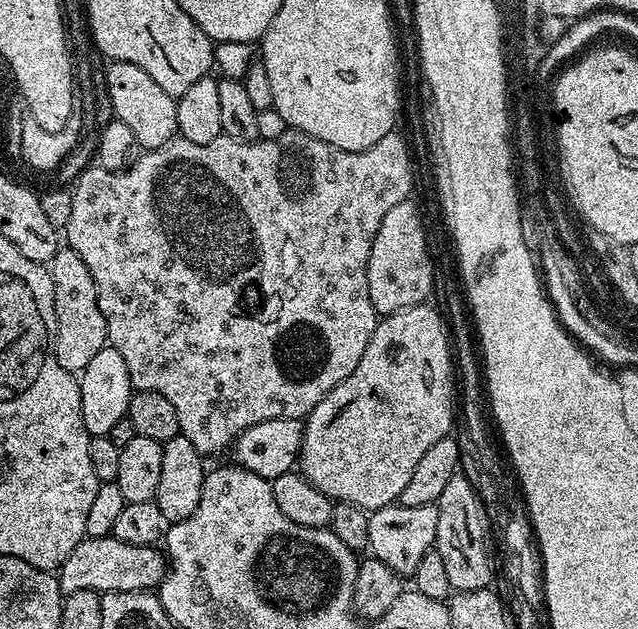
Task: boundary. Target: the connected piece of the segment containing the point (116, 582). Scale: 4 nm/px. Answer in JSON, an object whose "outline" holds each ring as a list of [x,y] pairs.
{"outline":[[[111,536],[106,538],[85,537],[66,556],[60,565],[58,577],[62,593],[82,592],[82,588],[101,592],[130,592],[143,590],[152,592],[159,587],[166,573],[166,555],[163,549],[142,544],[126,544]]]}

